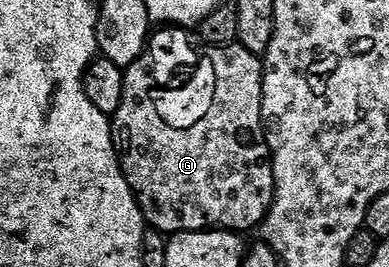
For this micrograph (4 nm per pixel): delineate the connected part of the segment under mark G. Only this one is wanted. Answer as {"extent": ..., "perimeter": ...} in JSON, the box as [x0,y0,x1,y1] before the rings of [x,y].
{"extent":[112,26,274,234],"perimeter":[[[182,26],[159,27],[151,35],[140,59],[125,69],[124,98],[120,98],[120,110],[116,110],[116,114],[112,117],[114,146],[118,149],[118,161],[122,163],[122,172],[126,175],[128,186],[133,190],[142,216],[149,227],[157,228],[159,232],[167,234],[207,230],[246,234],[249,228],[257,229],[261,225],[262,219],[269,214],[270,207],[274,204],[274,163],[270,157],[270,147],[262,125],[263,61],[248,50],[244,50],[237,42],[225,46],[199,46],[195,37],[191,33],[190,37],[186,32],[189,31]]]}

